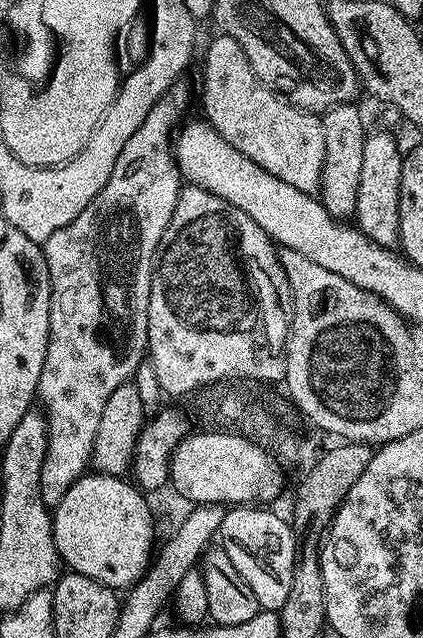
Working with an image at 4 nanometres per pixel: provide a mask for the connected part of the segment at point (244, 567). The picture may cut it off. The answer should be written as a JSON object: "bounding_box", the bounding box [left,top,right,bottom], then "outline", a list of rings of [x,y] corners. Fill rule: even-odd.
{"bounding_box":[218,505,298,612],"outline":[[[232,505],[226,510],[218,539],[242,581],[254,589],[254,597],[258,597],[261,608],[279,612],[290,593],[298,550],[298,540],[289,520],[260,505]]]}

